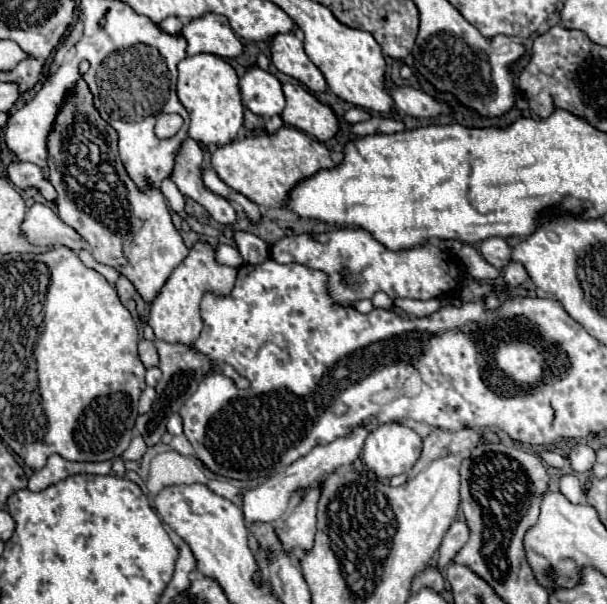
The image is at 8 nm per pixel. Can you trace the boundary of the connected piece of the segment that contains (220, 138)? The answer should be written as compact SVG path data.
M196 54L188 56L178 64L178 100L188 110L190 132L188 136L206 146L224 146L236 140L244 124L244 106L238 86L236 70L220 56L214 54Z

